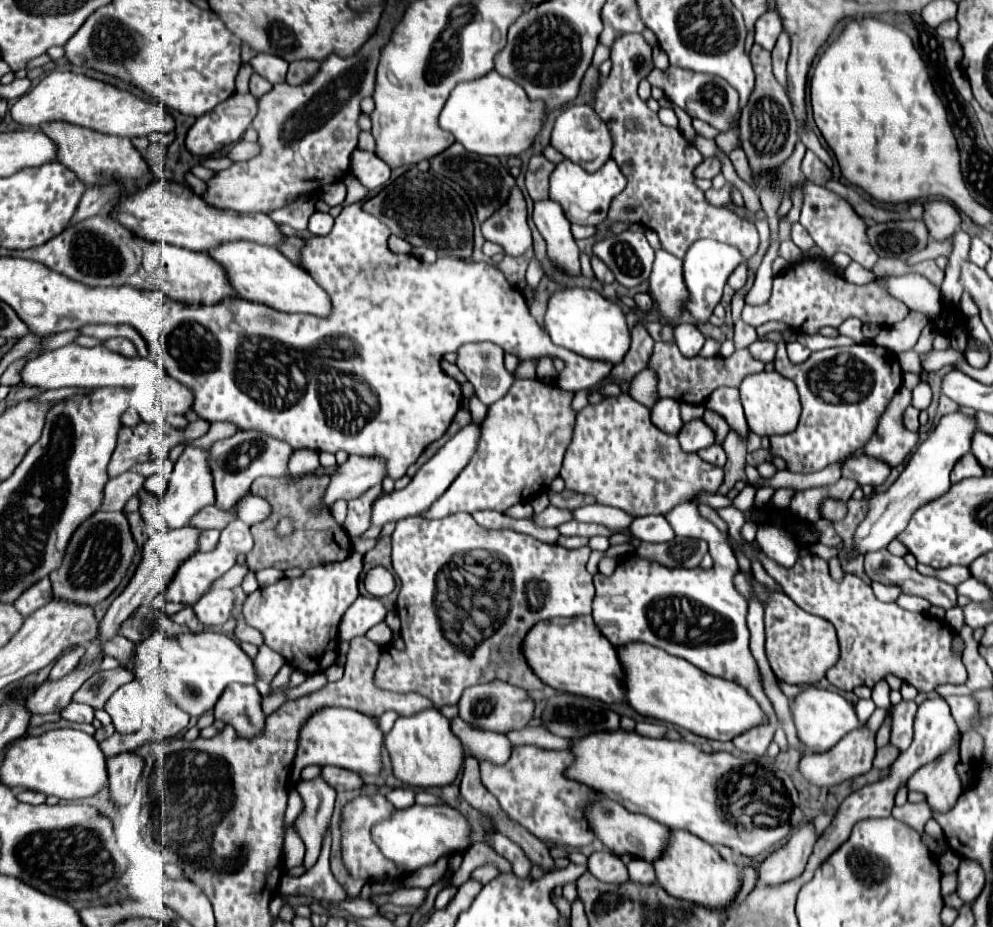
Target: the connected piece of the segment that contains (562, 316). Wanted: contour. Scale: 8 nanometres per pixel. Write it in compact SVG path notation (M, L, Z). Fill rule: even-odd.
M569 287L569 289L555 291L547 301L543 325L555 345L571 349L573 353L589 357L589 359L611 361L613 365L623 361L623 357L629 349L629 343L631 343L625 315L619 309L619 305L611 303L601 293L587 289L587 287L583 287L583 289Z

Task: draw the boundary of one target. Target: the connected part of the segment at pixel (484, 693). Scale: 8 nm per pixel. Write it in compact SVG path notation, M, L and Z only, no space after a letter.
M491 681L485 685L469 687L461 701L459 701L459 717L473 729L479 731L495 731L495 733L509 733L515 729L523 729L533 715L533 701L529 699L527 691L513 687L503 681Z

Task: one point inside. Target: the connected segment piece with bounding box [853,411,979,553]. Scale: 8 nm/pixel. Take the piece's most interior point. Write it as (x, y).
(926, 476)

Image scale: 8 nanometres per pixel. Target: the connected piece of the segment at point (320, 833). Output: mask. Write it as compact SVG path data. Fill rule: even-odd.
M315 777L313 781L301 779L297 783L297 791L305 801L305 809L297 817L295 829L305 843L303 867L309 871L317 863L323 839L329 831L333 805L335 805L335 789L323 783L321 777Z

